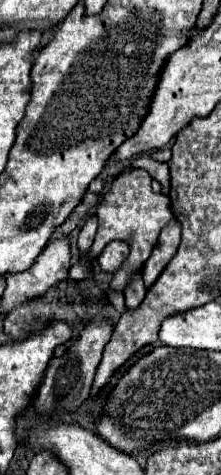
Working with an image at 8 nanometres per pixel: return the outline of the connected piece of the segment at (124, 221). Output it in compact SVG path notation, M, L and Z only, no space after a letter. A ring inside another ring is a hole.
M146 170L124 172L114 180L112 188L104 196L104 202L100 202L100 206L98 206L98 232L96 232L96 240L90 248L92 258L96 258L104 250L104 246L112 240L122 240L130 246L130 254L128 254L126 262L112 276L110 290L114 290L114 292L124 292L126 282L130 282L130 274L138 274L142 270L162 228L174 216L170 210L170 198L162 196L162 194L154 194L150 188L150 182L152 182L152 178Z

